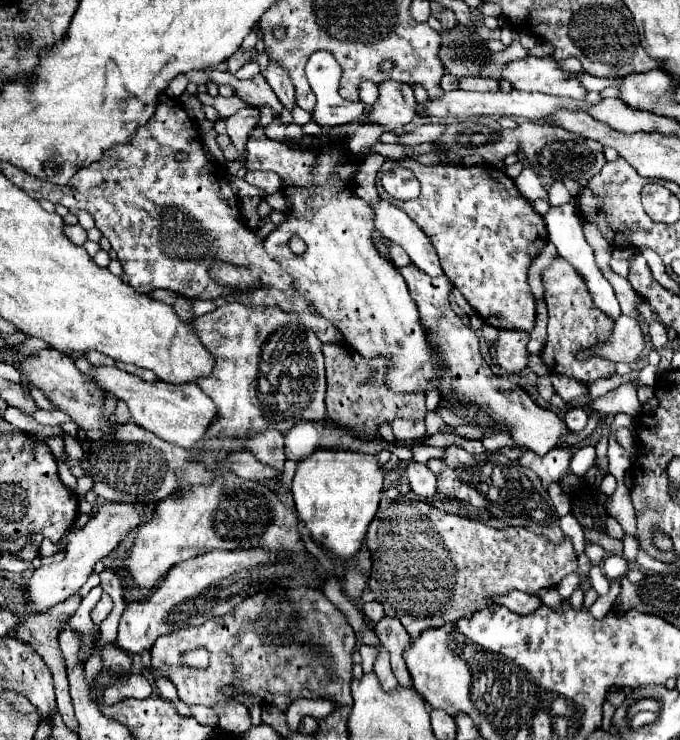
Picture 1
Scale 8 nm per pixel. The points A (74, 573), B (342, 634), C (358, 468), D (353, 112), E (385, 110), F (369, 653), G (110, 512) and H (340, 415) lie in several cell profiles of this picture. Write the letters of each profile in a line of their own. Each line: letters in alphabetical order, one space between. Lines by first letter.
A G
B
C
D
E
F
H

